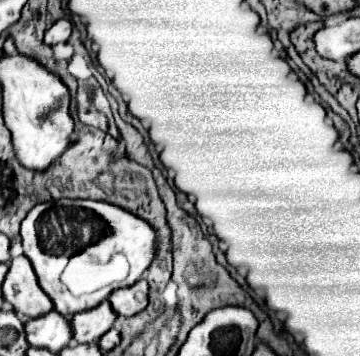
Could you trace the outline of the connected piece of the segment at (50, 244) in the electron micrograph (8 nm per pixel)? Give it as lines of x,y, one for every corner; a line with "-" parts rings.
63,198
55,202
35,204
21,224
21,238
23,254
31,260
33,270
39,278
39,286
51,298
55,310
61,316
71,316
95,308
99,302
107,300
113,290
133,286
155,258
155,230
139,216
119,206
97,200

